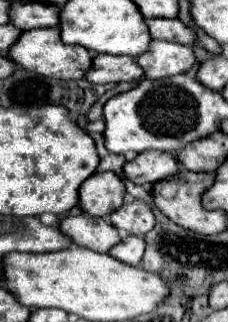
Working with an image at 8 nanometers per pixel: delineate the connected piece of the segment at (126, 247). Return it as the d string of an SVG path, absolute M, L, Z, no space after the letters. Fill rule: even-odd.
M126 235L116 247L110 249L110 255L116 257L118 261L128 263L128 265L140 265L144 249L146 249L146 241L142 237Z

